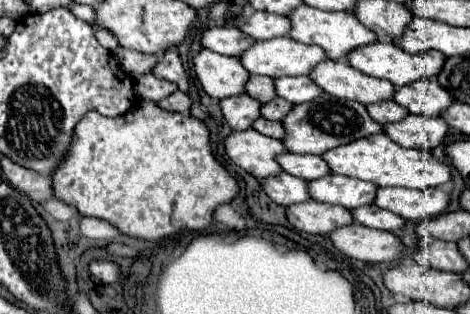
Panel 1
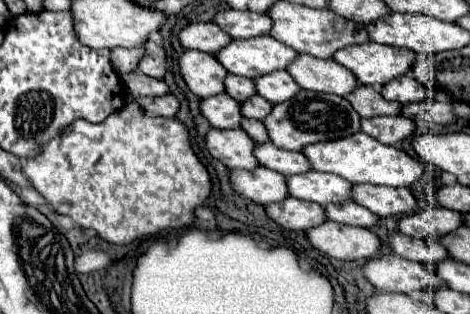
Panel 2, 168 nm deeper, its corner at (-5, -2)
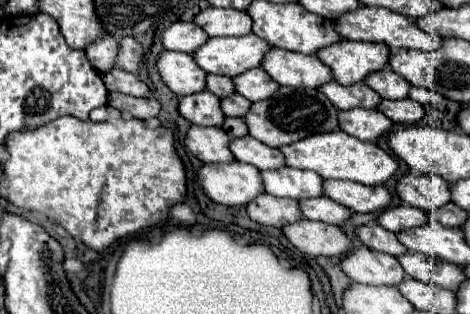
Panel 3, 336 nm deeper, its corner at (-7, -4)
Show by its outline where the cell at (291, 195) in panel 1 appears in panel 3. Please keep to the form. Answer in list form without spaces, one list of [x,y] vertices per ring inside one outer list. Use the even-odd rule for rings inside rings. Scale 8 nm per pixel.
[[[204,164],[200,168],[200,180],[204,192],[218,204],[246,206],[258,194],[264,194],[260,182],[260,170],[252,164]]]

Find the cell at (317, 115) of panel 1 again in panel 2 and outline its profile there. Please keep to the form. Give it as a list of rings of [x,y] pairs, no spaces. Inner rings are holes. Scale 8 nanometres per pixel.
[[[302,90],[294,98],[274,104],[272,112],[262,120],[266,126],[266,132],[270,140],[284,150],[296,150],[300,152],[306,144],[324,142],[324,140],[336,140],[350,134],[360,132],[360,116],[350,108],[350,102],[336,94],[322,94],[322,92],[310,92]]]

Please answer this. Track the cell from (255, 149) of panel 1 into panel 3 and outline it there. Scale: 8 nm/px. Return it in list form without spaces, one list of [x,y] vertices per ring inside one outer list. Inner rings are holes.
[[[192,126],[186,134],[188,150],[202,162],[232,162],[232,152],[228,150],[232,138],[224,128],[202,128]]]

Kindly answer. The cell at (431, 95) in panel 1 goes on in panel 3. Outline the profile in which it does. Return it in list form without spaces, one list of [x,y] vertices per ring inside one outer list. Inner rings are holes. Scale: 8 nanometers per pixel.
[[[386,68],[380,70],[378,74],[368,76],[366,84],[372,86],[372,90],[386,100],[402,100],[402,98],[408,98],[410,94],[410,84],[404,78],[400,78],[400,74]]]

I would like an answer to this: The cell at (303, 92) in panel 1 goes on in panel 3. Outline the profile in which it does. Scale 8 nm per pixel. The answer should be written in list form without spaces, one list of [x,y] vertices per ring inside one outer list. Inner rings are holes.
[[[252,68],[252,70],[236,76],[234,84],[236,84],[236,92],[246,96],[250,102],[260,102],[264,98],[272,98],[272,94],[276,94],[276,90],[280,90],[280,84],[272,82],[272,78],[268,78],[268,74],[264,74],[262,68]]]

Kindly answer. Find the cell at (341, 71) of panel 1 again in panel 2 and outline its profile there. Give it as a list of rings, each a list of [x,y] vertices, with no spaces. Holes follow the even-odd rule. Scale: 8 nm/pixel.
[[[298,54],[288,66],[286,72],[294,78],[294,82],[304,90],[314,92],[330,92],[338,96],[350,94],[352,88],[358,86],[354,74],[340,66],[334,60],[320,60],[310,54]]]

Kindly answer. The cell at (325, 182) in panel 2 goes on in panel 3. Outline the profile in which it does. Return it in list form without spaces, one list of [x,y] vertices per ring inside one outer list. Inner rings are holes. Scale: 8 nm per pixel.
[[[280,168],[262,172],[264,190],[272,196],[286,198],[318,198],[324,196],[324,178],[316,172],[300,170],[300,168]]]

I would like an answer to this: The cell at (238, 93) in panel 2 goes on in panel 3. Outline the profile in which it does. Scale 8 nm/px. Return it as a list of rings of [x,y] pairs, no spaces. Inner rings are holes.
[[[208,74],[208,86],[206,86],[206,90],[210,90],[212,94],[216,94],[220,98],[226,98],[228,94],[236,92],[232,78],[228,78],[228,76],[216,76],[216,74]]]

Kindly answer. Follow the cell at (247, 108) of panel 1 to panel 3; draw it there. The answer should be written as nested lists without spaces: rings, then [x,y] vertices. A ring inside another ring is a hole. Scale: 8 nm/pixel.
[[[198,92],[180,98],[178,110],[196,126],[222,126],[226,118],[220,110],[220,98],[208,92]]]

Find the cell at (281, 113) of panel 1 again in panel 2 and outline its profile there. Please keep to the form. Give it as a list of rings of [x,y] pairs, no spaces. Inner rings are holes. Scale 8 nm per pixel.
[[[250,96],[248,100],[240,102],[240,114],[244,118],[256,118],[262,120],[262,116],[266,116],[266,112],[270,112],[272,104],[268,100],[262,100],[260,96]]]

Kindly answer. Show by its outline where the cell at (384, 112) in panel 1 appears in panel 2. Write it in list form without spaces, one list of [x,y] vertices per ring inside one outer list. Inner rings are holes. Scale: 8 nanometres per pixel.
[[[356,86],[348,96],[344,96],[360,116],[398,116],[400,104],[382,98],[372,86]]]

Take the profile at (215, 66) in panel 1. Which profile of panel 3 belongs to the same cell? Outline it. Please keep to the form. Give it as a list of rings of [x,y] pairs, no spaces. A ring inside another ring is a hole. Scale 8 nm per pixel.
[[[164,50],[158,58],[158,72],[162,74],[166,86],[178,96],[204,92],[204,78],[208,76],[208,72],[196,66],[192,54]]]

